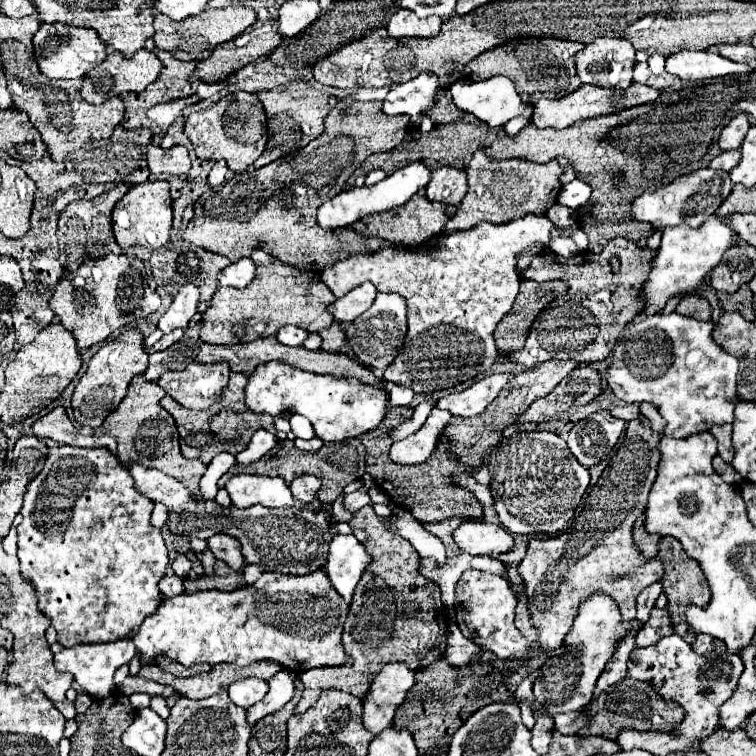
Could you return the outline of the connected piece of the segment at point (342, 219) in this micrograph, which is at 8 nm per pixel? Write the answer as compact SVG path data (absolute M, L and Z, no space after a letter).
M409 163L403 169L395 171L393 175L387 175L383 181L379 181L373 187L353 187L347 191L337 193L333 199L325 201L319 211L317 211L317 223L323 229L339 229L339 227L347 227L355 221L359 221L361 217L369 215L369 213L379 213L379 211L389 211L393 207L405 205L409 201L411 195L423 191L427 187L431 179L431 169L427 169L427 165L423 163Z

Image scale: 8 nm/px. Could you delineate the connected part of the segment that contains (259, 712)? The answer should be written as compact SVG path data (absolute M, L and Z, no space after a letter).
M283 669L283 671L275 673L275 677L271 677L267 681L267 685L269 685L267 695L259 703L255 703L251 709L247 709L247 721L251 721L251 725L255 725L265 715L283 707L293 697L293 691L295 691L293 679L295 679L295 673L291 673L291 671Z

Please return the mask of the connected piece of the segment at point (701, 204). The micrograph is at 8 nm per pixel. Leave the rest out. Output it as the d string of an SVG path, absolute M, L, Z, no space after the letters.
M699 169L695 173L675 179L667 187L661 187L657 191L645 191L641 197L637 197L633 201L633 219L651 223L653 227L659 227L659 229L669 227L669 225L679 225L683 221L687 221L691 227L699 227L703 221L715 215L719 205L731 193L731 187L733 183L727 171Z

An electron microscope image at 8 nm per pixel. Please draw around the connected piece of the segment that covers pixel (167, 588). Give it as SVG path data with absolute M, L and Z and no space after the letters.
M165 575L165 577L159 581L159 591L161 591L161 595L163 595L165 599L167 599L167 597L181 595L181 593L183 593L183 577Z

